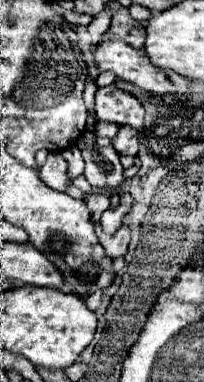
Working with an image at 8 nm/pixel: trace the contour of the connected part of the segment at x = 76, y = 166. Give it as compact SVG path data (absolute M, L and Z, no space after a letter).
M78 145L66 147L66 149L62 151L62 157L64 157L66 163L68 163L68 173L70 173L68 177L70 177L70 181L76 179L78 175L82 175L82 155L80 155Z

